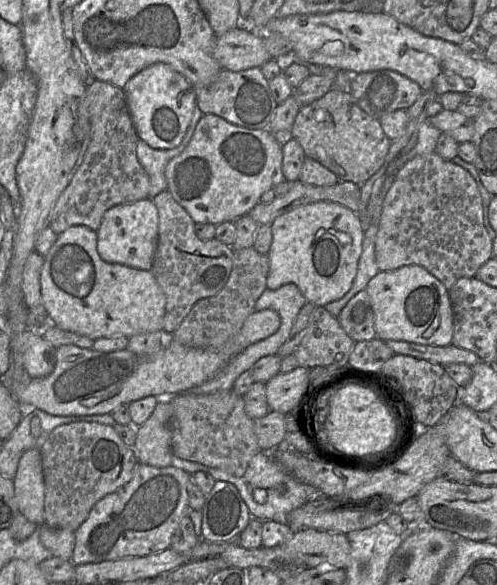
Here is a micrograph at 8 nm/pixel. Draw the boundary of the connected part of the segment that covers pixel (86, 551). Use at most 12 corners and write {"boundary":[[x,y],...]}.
{"boundary":[[138,463],[74,532],[76,566],[169,548],[189,473]]}

